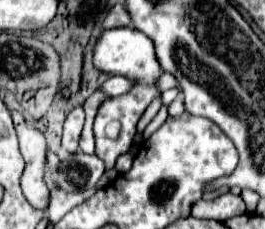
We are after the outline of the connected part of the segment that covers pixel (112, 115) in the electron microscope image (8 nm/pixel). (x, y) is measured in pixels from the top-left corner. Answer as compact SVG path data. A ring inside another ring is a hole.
M119 27L119 29L103 31L103 35L99 37L99 41L95 45L93 63L97 69L101 69L105 73L121 75L121 77L127 77L129 81L135 81L135 85L131 87L129 93L119 95L119 97L107 97L103 101L103 105L99 107L99 113L93 123L95 155L105 163L105 169L109 171L115 167L115 161L123 153L127 153L129 147L133 145L135 127L137 127L137 121L141 119L143 111L149 107L151 101L155 101L161 95L157 81L159 81L163 69L155 57L153 41L145 33L139 33L139 29L135 29L135 27ZM115 121L121 125L117 137L115 137Z

